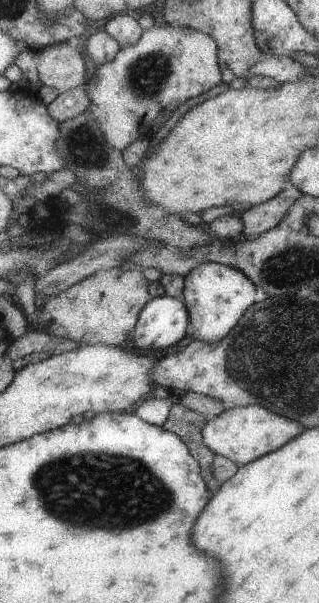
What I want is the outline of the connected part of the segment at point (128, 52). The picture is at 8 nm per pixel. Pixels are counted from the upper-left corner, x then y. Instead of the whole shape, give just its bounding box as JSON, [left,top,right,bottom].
[85,25,222,151]

